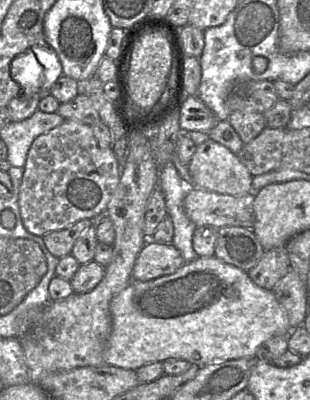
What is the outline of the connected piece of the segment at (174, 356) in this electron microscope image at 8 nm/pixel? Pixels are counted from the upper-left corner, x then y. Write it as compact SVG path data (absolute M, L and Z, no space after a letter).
M216 256L196 257L194 260L183 264L171 275L161 276L148 281L132 280L125 289L112 298L109 305L109 311L112 320L112 329L103 353L104 362L108 365L135 371L144 365L154 362L163 363L167 360L185 360L191 365L197 365L201 368L218 362L242 358L256 358L257 351L262 343L271 337L288 336L293 330L289 323L287 312L278 302L272 290L263 289L257 286L251 280L247 272L227 264Z

